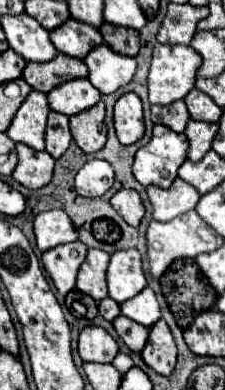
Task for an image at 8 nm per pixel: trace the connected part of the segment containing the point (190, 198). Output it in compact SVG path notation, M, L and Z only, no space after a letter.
M179 177L173 181L169 189L147 187L147 195L153 205L153 219L157 221L171 221L177 215L195 209L195 205L201 199L199 191Z

